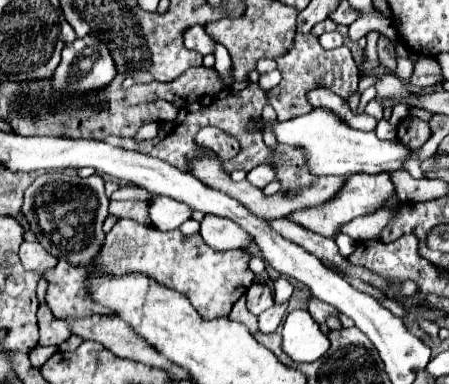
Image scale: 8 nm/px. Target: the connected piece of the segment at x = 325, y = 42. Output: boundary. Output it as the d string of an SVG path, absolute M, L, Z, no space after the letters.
M334 30L334 32L322 34L322 36L320 36L320 44L322 44L322 48L336 48L336 46L342 46L344 40L342 40L340 32Z

